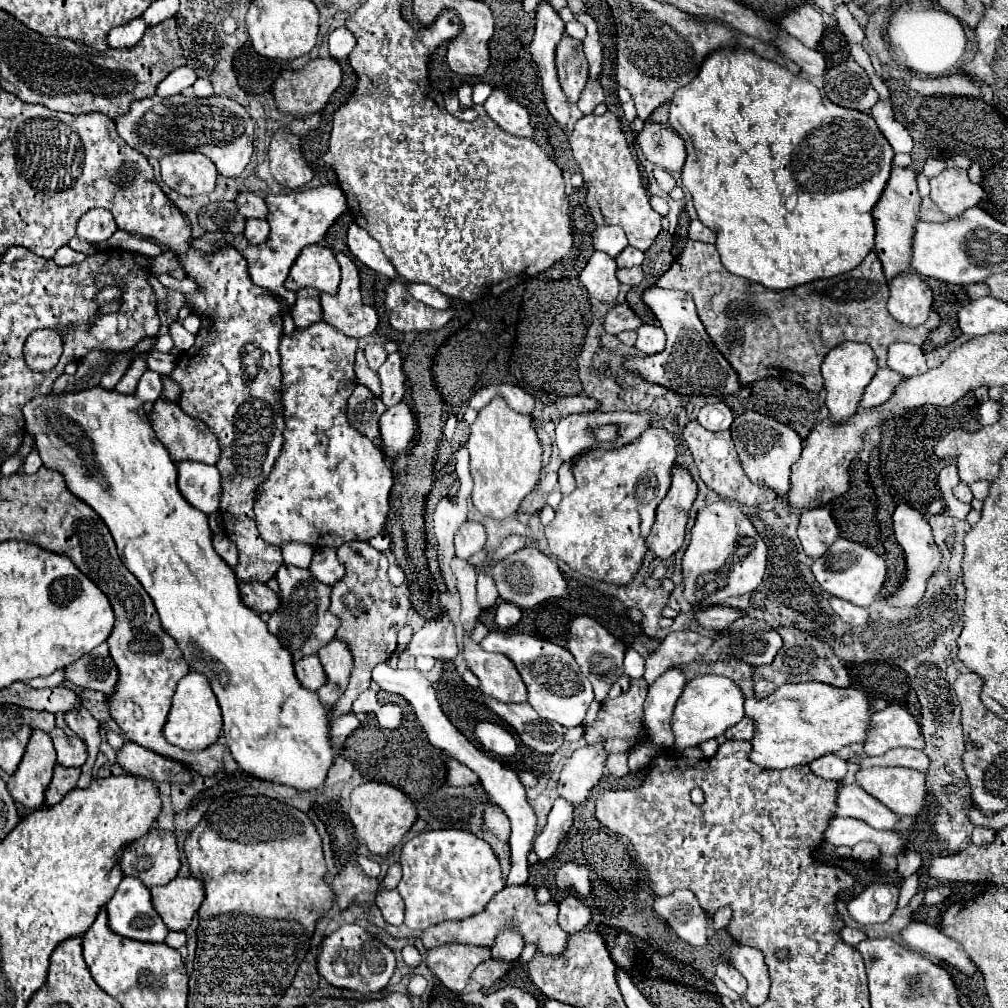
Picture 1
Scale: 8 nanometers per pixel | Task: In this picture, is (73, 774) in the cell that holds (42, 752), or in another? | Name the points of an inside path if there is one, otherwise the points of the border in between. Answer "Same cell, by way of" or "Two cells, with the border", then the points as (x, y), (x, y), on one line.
Two cells, with the border (46, 806), (45, 793), (49, 788), (49, 783), (51, 783), (51, 781), (53, 780), (53, 773), (56, 764)

